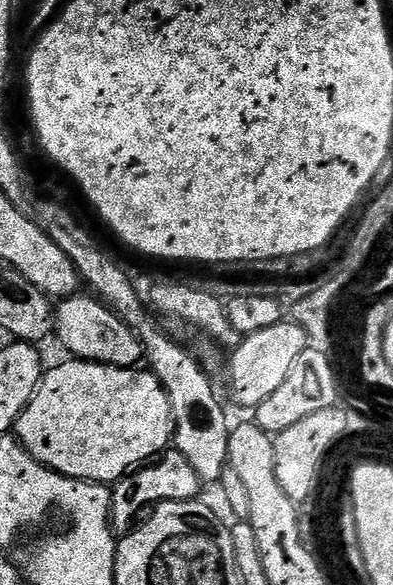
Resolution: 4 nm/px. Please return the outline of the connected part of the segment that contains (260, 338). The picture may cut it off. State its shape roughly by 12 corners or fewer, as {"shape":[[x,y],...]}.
{"shape":[[283,320],[244,335],[229,358],[229,386],[255,408],[307,349]]}

